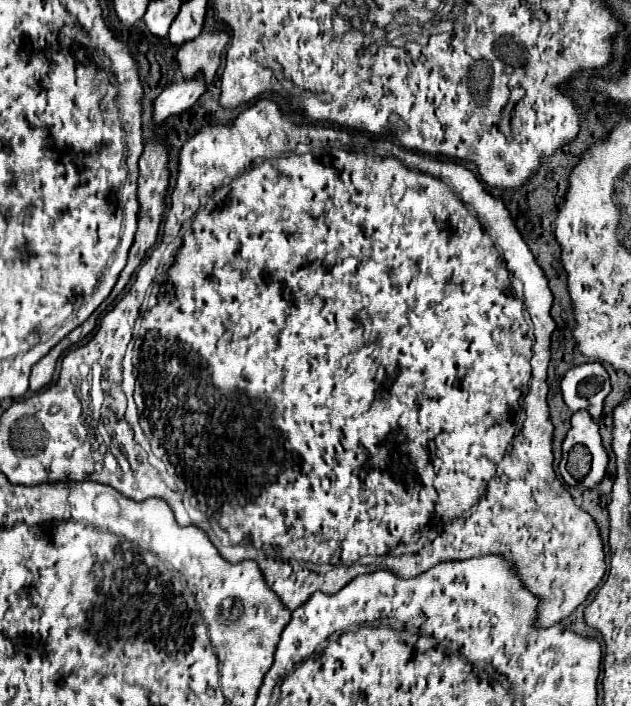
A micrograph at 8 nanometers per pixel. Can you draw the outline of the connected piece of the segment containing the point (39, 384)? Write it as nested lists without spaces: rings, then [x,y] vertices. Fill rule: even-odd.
[[[98,312],[92,314],[82,326],[78,326],[78,330],[72,330],[64,340],[60,340],[54,350],[50,350],[50,354],[46,354],[46,358],[42,358],[42,362],[38,362],[30,374],[30,390],[32,392],[38,392],[42,390],[50,380],[52,380],[52,374],[54,374],[54,368],[56,368],[56,362],[58,358],[70,348],[74,346],[76,342],[80,342],[94,326],[96,326],[96,318],[98,318]]]

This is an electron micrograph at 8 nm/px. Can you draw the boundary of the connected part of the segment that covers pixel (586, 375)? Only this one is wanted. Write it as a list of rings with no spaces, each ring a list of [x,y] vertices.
[[[600,362],[570,368],[562,378],[562,396],[572,412],[588,410],[594,420],[602,414],[604,398],[610,394],[610,376]]]

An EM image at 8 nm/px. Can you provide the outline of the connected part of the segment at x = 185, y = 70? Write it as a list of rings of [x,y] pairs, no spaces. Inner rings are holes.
[[[206,30],[198,38],[184,42],[176,56],[184,78],[192,78],[198,72],[204,72],[206,84],[210,84],[220,66],[220,54],[228,40],[230,34],[226,30]]]

